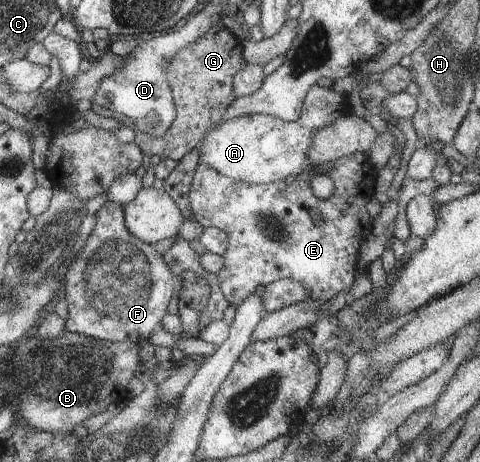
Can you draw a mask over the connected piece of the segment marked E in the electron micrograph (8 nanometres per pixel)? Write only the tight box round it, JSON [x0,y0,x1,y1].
[190,153,374,308]

